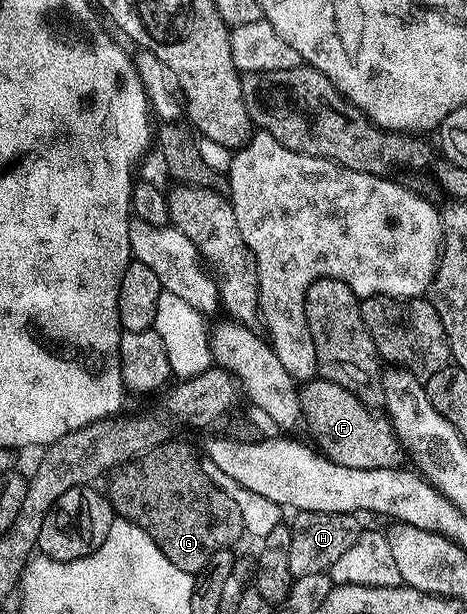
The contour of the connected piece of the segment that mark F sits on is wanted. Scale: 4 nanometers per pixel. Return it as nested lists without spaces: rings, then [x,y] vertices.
[[[314,377],[300,388],[300,392],[304,424],[308,424],[317,437],[325,459],[347,469],[391,469],[406,462],[406,448],[392,422],[384,414],[374,413],[365,407],[363,401],[347,393],[343,385]]]

